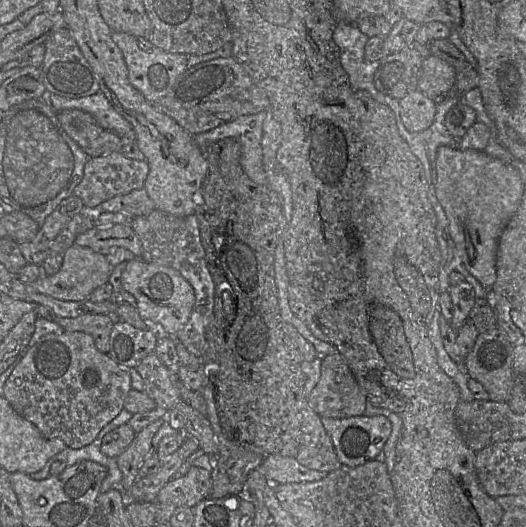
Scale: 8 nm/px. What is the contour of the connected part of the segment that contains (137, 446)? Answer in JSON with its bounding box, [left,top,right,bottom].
[116,417,167,496]

